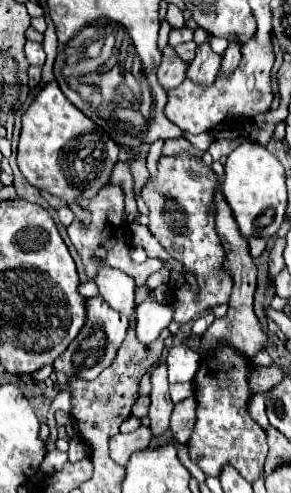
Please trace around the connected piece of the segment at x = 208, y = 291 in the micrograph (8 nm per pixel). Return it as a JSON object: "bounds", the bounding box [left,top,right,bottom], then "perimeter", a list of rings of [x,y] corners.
{"bounds":[142,152,232,324],"perimeter":[[[180,152],[176,156],[162,156],[158,162],[158,176],[150,178],[150,182],[142,190],[142,198],[150,208],[150,232],[160,240],[160,244],[168,250],[172,258],[176,258],[196,274],[200,286],[198,302],[194,300],[188,286],[174,292],[174,320],[180,324],[190,322],[196,314],[202,314],[216,304],[226,304],[230,298],[232,280],[226,272],[222,272],[224,248],[216,234],[214,194],[218,190],[220,180],[214,170],[202,158],[188,152]]]}

